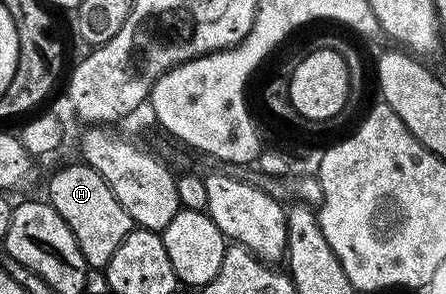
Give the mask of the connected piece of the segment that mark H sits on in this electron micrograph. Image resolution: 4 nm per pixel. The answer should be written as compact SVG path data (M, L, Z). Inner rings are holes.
M78 164L57 170L47 185L45 197L57 215L65 219L69 231L73 231L73 239L77 239L77 247L81 247L87 268L106 270L109 259L113 259L113 251L121 247L123 240L136 228L136 223L129 211L117 203L117 195L113 195L109 183L87 164Z

